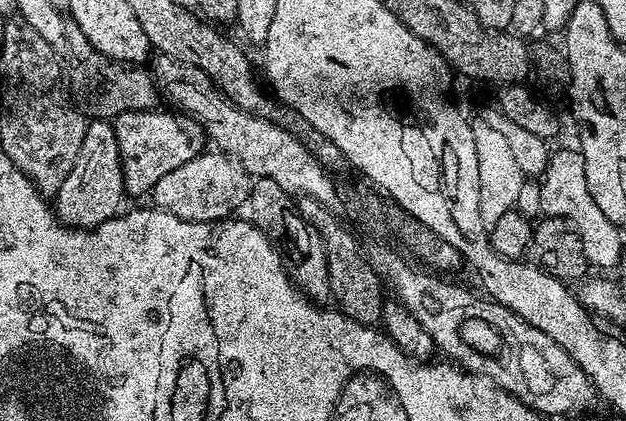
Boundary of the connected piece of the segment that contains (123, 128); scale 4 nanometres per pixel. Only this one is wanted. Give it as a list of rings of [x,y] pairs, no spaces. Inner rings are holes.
[[[148,108],[122,112],[112,122],[120,153],[120,169],[124,171],[124,189],[136,194],[151,191],[174,168],[201,153],[202,146],[196,139],[197,125],[190,120],[179,122],[172,114]]]

